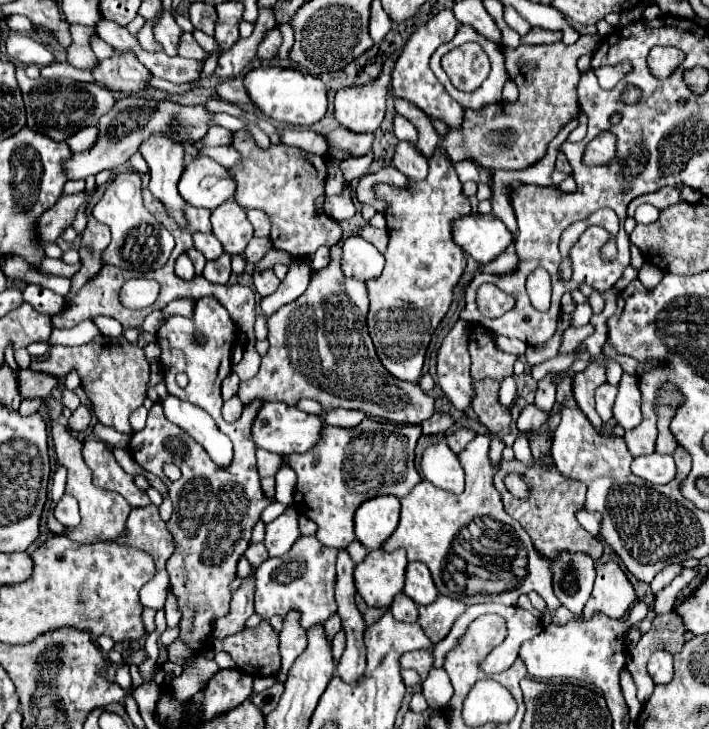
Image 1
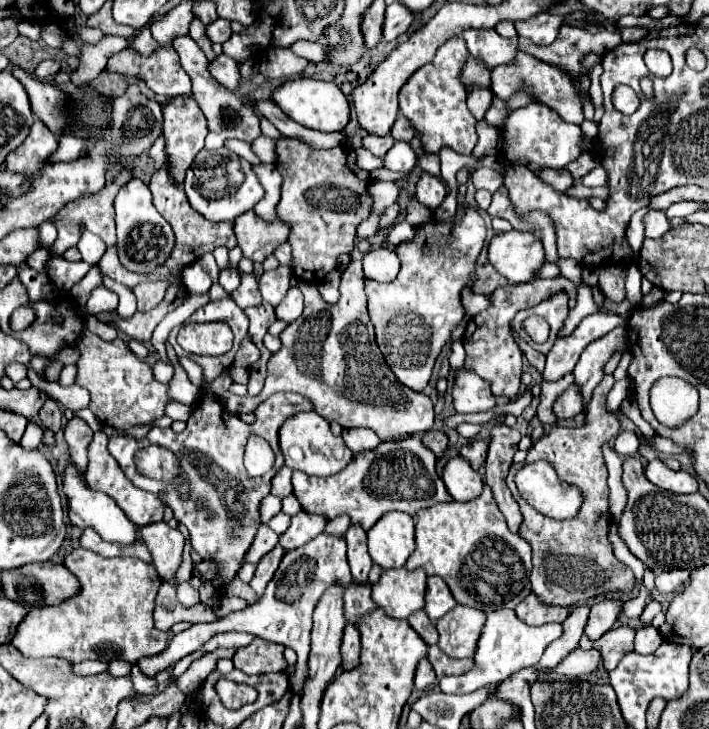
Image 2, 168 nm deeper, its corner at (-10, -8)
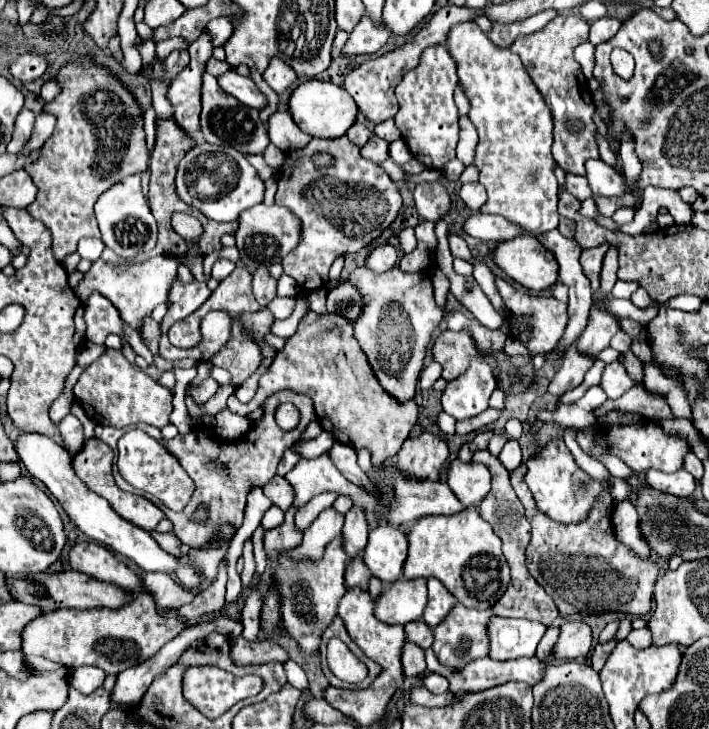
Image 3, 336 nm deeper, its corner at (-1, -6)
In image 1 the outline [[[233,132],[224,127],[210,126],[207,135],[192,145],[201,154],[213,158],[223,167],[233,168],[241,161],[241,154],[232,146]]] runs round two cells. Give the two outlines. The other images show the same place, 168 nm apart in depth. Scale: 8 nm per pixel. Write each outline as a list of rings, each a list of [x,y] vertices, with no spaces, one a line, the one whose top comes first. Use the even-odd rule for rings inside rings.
[[[210,126],[207,135],[199,141],[192,141],[192,145],[200,153],[205,147],[223,147],[232,145],[233,132],[224,127]]]
[[[232,145],[223,147],[205,147],[201,154],[213,158],[223,167],[233,168],[241,161],[241,154]]]

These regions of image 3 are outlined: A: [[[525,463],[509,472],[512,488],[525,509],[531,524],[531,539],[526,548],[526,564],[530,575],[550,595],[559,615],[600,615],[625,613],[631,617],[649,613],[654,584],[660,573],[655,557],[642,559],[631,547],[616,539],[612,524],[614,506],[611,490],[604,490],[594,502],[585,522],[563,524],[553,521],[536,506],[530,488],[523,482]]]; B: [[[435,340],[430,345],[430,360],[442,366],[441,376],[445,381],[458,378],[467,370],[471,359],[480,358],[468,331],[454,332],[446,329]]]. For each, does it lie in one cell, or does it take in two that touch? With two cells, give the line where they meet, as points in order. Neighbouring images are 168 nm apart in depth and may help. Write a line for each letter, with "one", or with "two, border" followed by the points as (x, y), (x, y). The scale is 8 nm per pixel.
A: one
B: one

